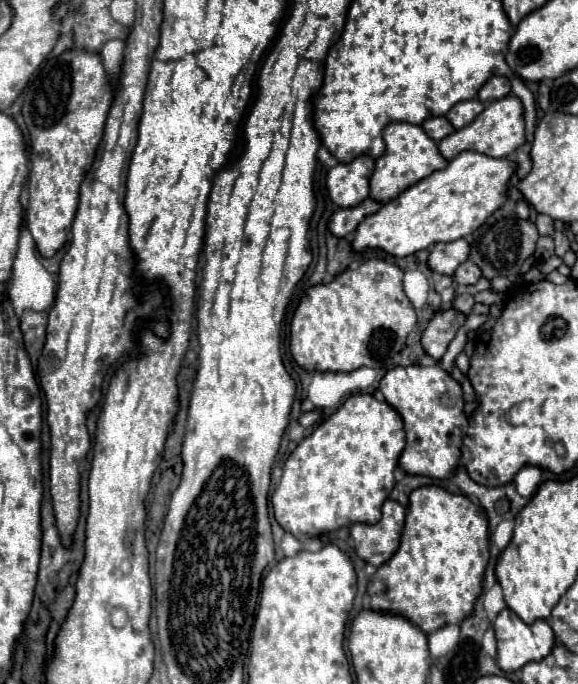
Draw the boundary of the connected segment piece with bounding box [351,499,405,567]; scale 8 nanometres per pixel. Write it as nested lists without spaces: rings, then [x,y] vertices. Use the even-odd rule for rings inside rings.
[[[387,499],[381,507],[383,515],[377,523],[355,523],[351,525],[351,537],[355,551],[367,563],[379,567],[399,547],[399,537],[405,521],[405,507],[393,499]]]

